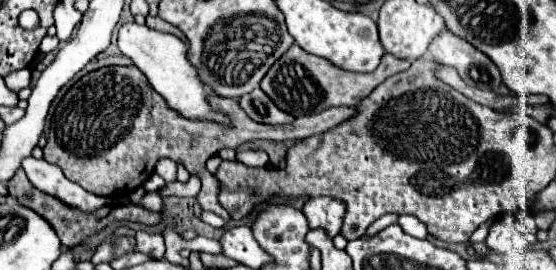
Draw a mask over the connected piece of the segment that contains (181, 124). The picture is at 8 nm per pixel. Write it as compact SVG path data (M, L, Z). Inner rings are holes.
M103 67L99 71L87 73L81 77L57 105L55 115L51 119L51 131L47 135L47 145L43 149L45 161L61 167L63 175L89 189L91 193L113 197L113 195L129 195L133 189L143 185L147 177L155 171L159 159L167 157L175 163L181 163L191 175L201 179L201 191L197 195L197 203L203 211L213 211L225 221L229 221L229 213L219 205L219 185L215 177L205 169L205 161L217 155L221 149L237 149L245 141L255 139L305 139L317 133L325 133L343 121L355 115L355 107L329 107L321 113L307 115L295 119L291 125L261 125L247 117L247 113L231 99L211 97L211 105L215 109L223 109L231 113L233 127L223 129L221 125L209 121L183 121L177 113L171 113L167 105L163 105L163 97L155 93L143 73L129 67Z

